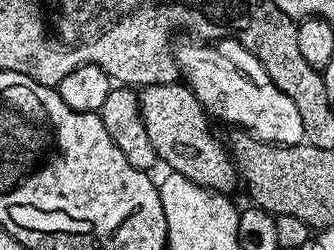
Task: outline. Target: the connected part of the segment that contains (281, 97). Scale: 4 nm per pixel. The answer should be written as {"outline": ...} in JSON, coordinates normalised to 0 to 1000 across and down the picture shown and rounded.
{"outline":[[[662,152],[632,176],[599,160],[563,164],[575,168],[524,188],[527,260],[548,324],[575,356],[587,396],[608,416],[638,476],[662,472],[665,484],[686,488],[686,508],[740,520],[763,552],[817,568],[826,584],[892,584],[913,564],[904,464],[892,432],[880,432],[880,400],[868,400],[856,368],[829,352],[820,320],[808,320],[796,272],[784,272],[778,244],[746,200],[725,192],[725,176],[695,152]]]}

